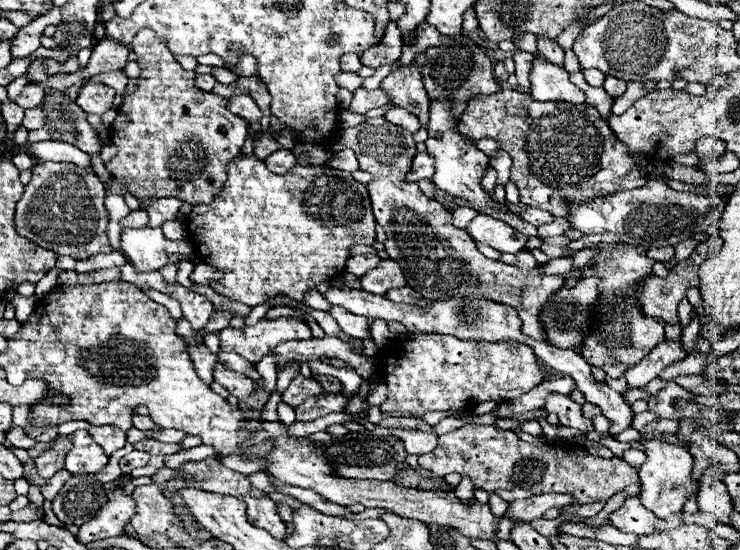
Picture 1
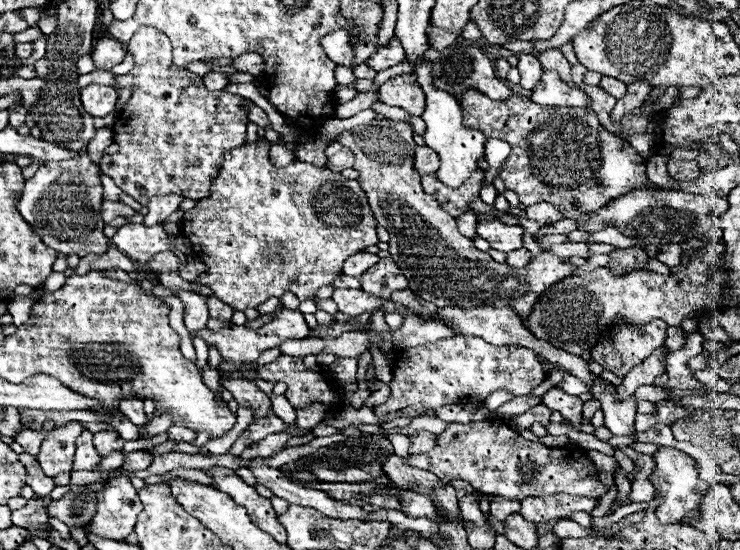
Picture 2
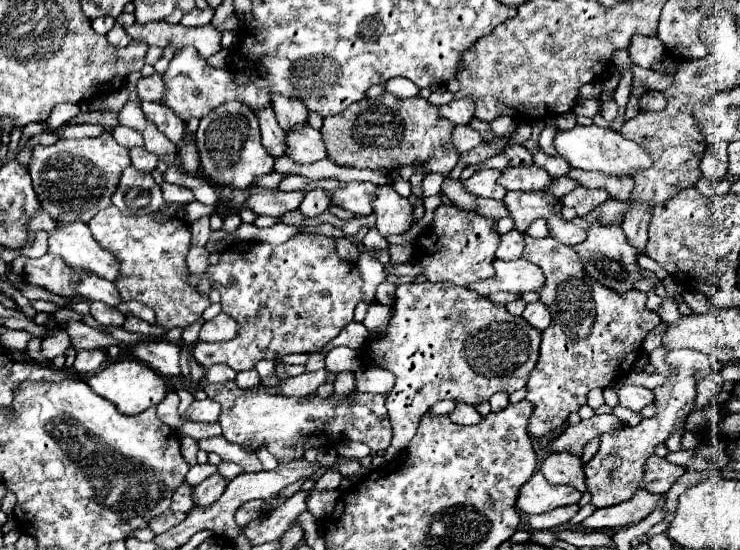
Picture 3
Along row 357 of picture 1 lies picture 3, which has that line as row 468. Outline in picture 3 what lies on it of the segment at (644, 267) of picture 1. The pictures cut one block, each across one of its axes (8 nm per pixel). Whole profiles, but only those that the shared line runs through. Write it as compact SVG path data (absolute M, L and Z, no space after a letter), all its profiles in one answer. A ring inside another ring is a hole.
M676 350L666 354L666 362L676 370L668 378L668 382L660 388L654 388L656 396L656 406L658 412L652 418L642 418L638 426L632 428L622 428L620 432L606 432L604 438L600 438L600 448L596 456L584 466L584 476L586 476L586 488L592 494L590 504L596 508L606 508L606 506L616 506L618 502L630 500L638 490L644 488L644 464L646 460L654 454L658 444L664 444L670 434L676 430L684 428L684 418L692 412L694 402L696 402L696 378L694 374L714 370L714 362L708 360L702 352L692 352L692 350Z

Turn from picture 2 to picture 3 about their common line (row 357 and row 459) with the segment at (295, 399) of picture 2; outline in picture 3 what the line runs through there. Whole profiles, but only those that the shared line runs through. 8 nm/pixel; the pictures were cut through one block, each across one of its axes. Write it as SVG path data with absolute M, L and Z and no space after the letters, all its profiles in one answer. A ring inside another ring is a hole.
M234 382L206 384L204 392L222 406L218 424L222 426L222 436L228 442L240 444L248 450L256 450L258 446L266 444L278 462L292 460L292 456L302 456L310 446L332 446L340 442L340 434L342 438L368 444L374 452L390 446L392 428L384 406L384 394L354 392L354 402L346 400L344 404L336 406L332 396L326 400L320 400L316 394L306 398L288 398L278 396L270 388L266 390L264 386L240 390Z

